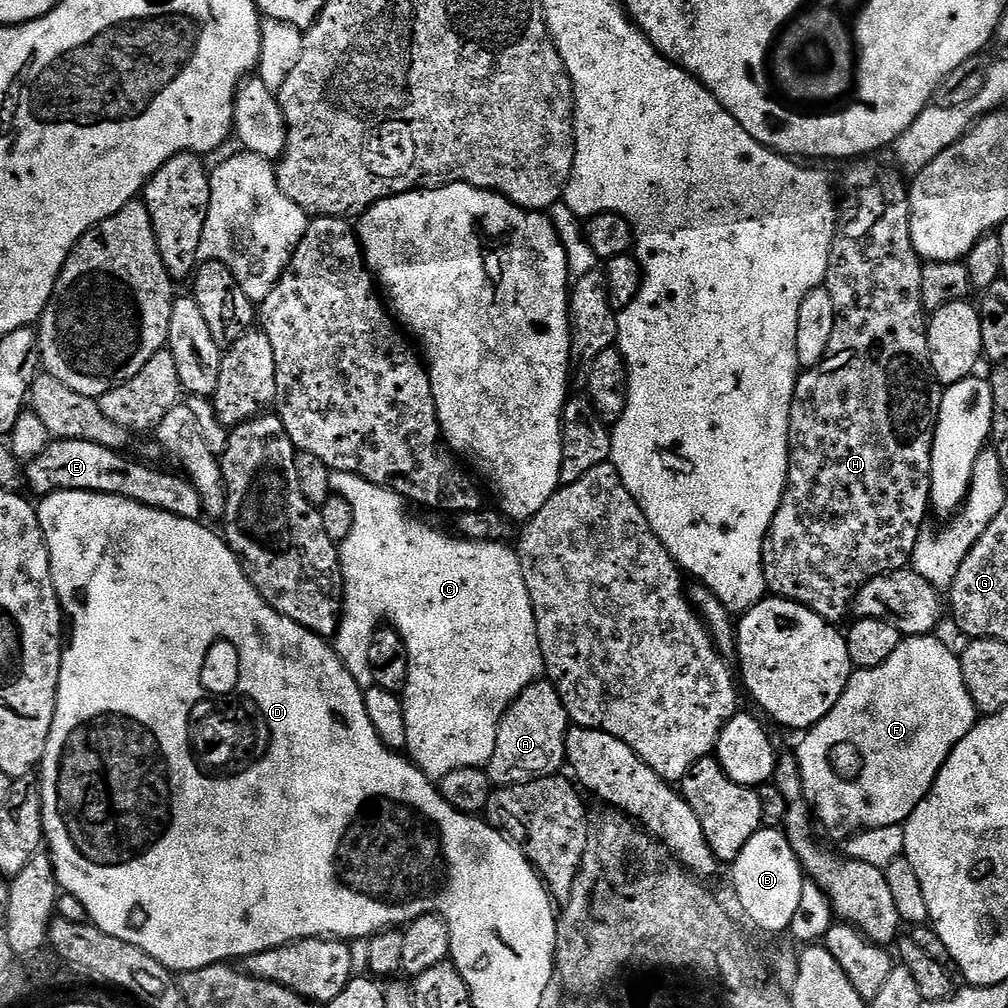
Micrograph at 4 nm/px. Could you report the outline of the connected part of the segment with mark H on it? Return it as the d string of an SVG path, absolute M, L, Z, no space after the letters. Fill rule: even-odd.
M864 158L853 163L853 168L844 176L844 200L842 196L838 204L840 225L837 227L836 237L832 240L828 273L824 279L830 299L834 301L834 334L830 338L824 361L801 371L796 381L788 423L788 484L784 487L782 502L774 514L772 525L768 528L768 539L764 541L764 578L767 587L771 591L773 588L777 597L795 600L797 604L814 610L829 622L840 622L840 619L850 612L862 584L885 576L887 572L899 572L909 567L912 551L925 527L924 519L930 516L932 499L930 462L936 419L940 413L942 386L932 375L932 363L928 357L926 313L920 301L922 261L910 238L909 185L903 180L905 177L899 167L891 163L883 164L876 159L880 158Z

